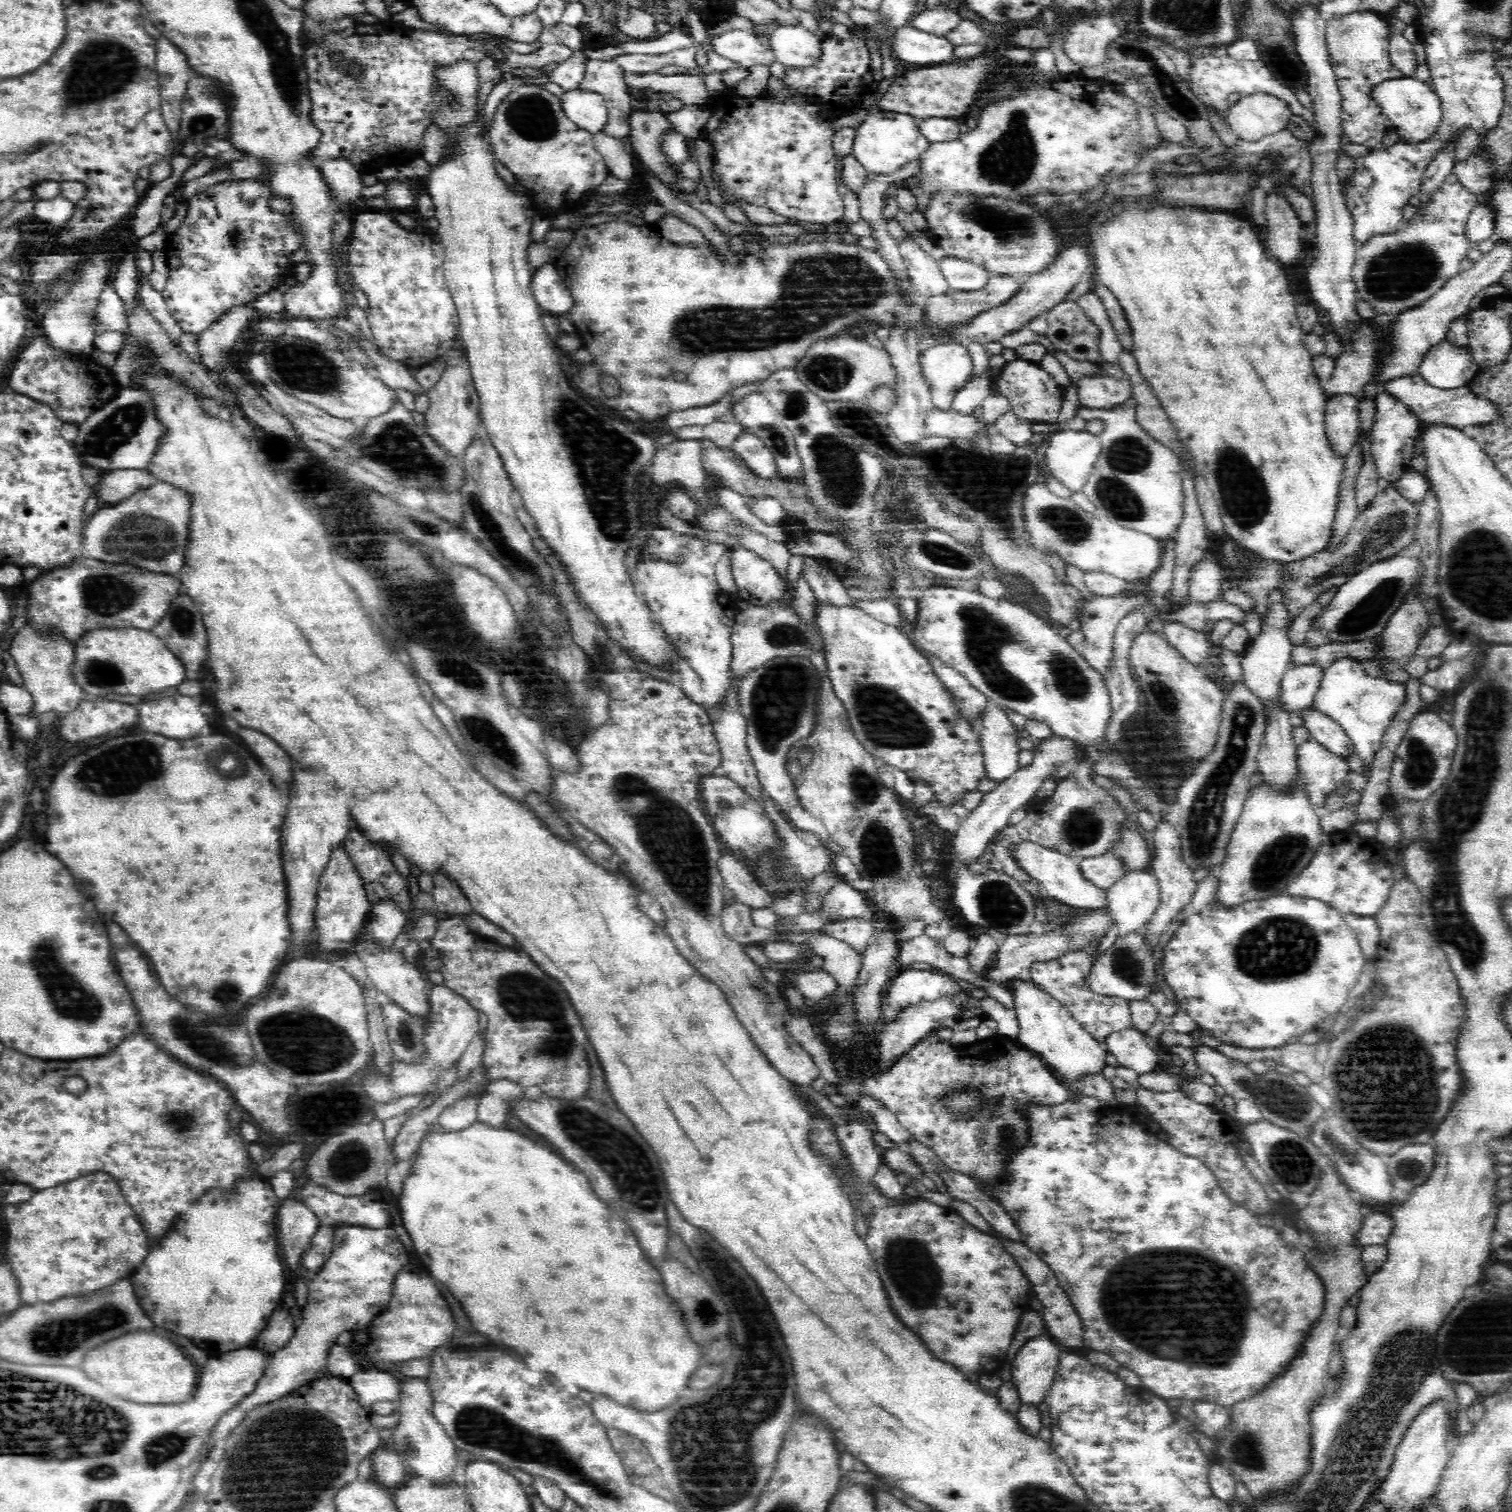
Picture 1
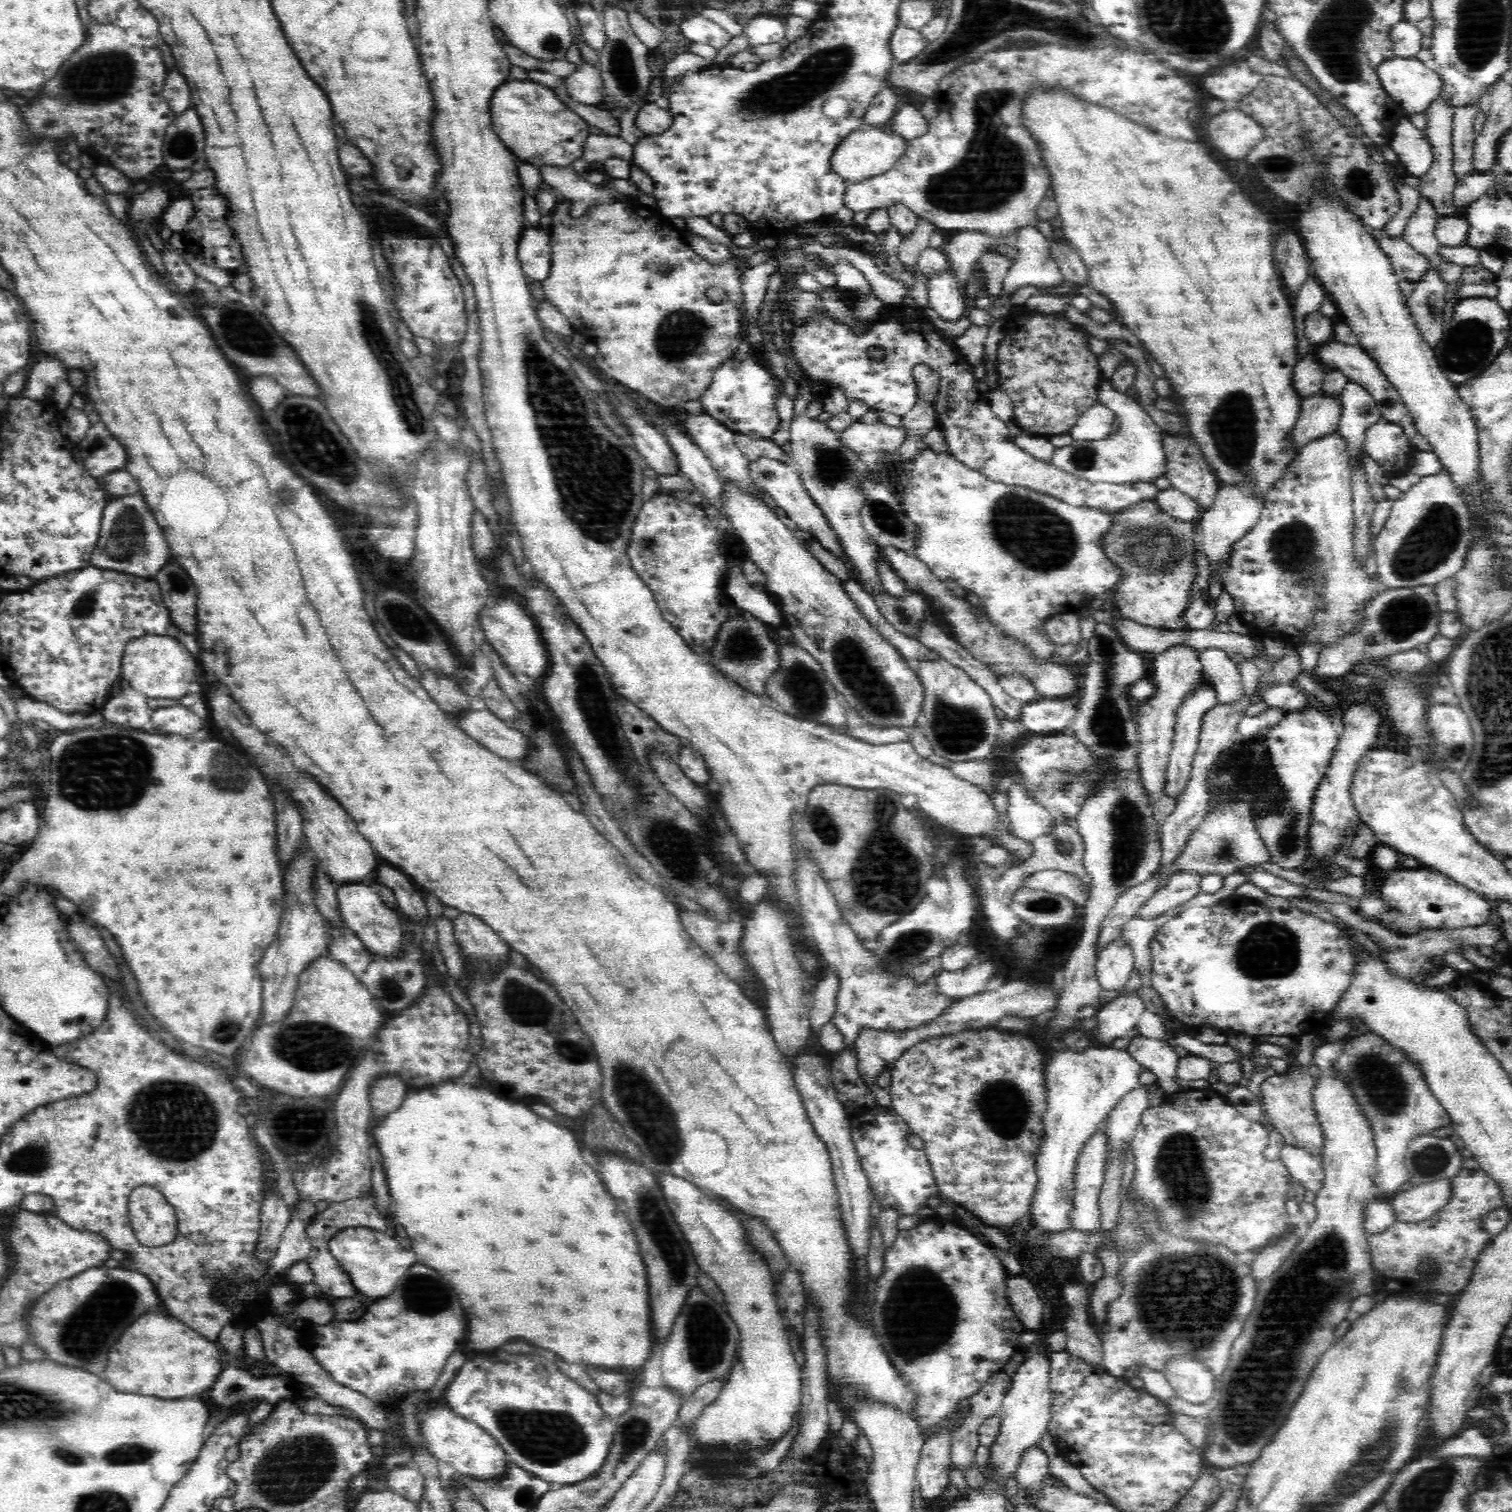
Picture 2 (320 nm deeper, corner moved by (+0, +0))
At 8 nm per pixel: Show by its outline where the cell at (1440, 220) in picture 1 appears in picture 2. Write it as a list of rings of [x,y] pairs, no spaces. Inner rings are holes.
[[[1479,105],[1464,107],[1456,111],[1452,127],[1452,149],[1454,149],[1454,173],[1456,173],[1458,185],[1466,181],[1473,170],[1474,120],[1482,112]]]

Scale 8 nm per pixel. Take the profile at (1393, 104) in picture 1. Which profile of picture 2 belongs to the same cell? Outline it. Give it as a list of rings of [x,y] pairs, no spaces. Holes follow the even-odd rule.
[[[1392,58],[1379,66],[1378,77],[1385,94],[1396,102],[1408,118],[1414,114],[1425,113],[1442,94],[1444,82],[1430,70],[1424,62],[1414,58]]]

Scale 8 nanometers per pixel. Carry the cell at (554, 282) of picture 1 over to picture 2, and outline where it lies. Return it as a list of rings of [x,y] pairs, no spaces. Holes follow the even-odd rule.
[[[525,226],[519,239],[518,257],[525,276],[530,281],[542,282],[548,275],[551,263],[549,230]]]

